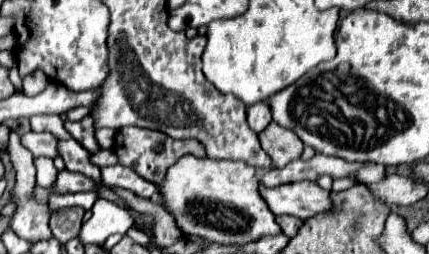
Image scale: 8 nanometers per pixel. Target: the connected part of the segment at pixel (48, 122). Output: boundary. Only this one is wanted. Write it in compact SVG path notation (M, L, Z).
M34 115L34 117L30 117L30 127L36 133L50 131L58 139L70 139L70 133L64 129L64 121L60 121L60 117L56 117L56 115Z

